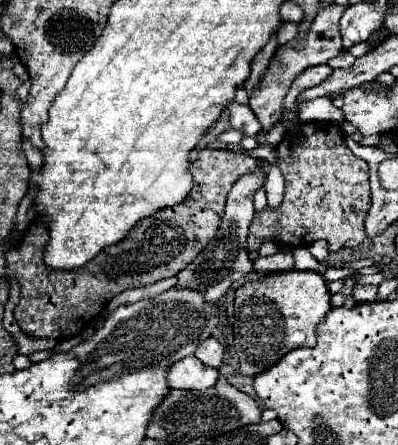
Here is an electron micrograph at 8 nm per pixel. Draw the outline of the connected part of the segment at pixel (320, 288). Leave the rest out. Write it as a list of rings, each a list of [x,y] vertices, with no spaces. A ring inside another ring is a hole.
[[[286,271],[260,281],[244,283],[234,299],[234,349],[240,359],[240,371],[256,377],[276,365],[288,351],[316,345],[316,325],[332,309],[326,279],[314,271]]]

